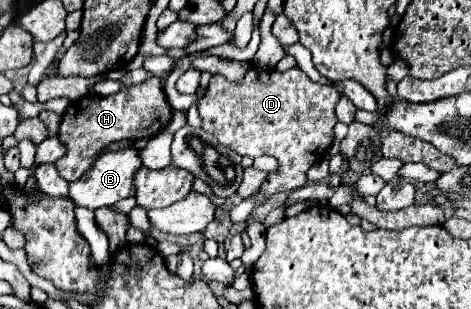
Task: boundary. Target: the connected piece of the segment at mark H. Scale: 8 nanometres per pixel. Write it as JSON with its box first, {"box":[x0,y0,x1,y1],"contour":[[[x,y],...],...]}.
{"box":[56,78,172,182],"contour":[[[148,78],[140,84],[122,88],[118,94],[112,96],[84,96],[72,102],[62,118],[58,132],[58,140],[68,148],[66,156],[56,160],[60,176],[68,182],[78,180],[92,166],[98,152],[110,142],[156,136],[160,130],[166,128],[170,112],[172,108],[166,100],[164,90],[160,88],[158,78]]]}

